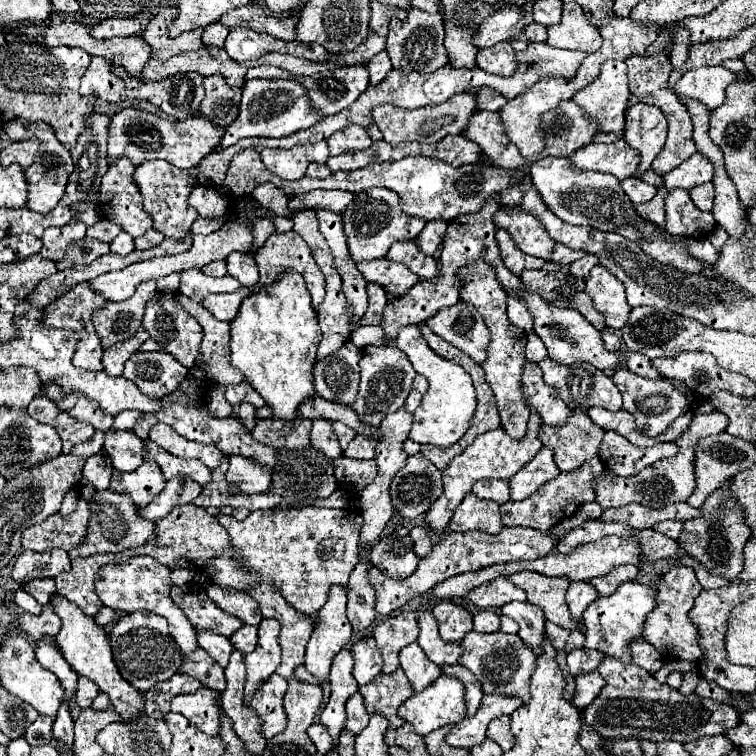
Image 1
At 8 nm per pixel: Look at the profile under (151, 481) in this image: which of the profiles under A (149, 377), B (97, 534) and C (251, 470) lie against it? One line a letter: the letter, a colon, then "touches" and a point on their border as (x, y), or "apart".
A: apart
B: touches (124, 493)
C: apart

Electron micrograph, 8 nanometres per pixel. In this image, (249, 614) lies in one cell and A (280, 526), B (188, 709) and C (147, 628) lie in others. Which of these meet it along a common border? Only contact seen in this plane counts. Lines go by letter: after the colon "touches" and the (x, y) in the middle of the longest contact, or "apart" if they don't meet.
A: touches (230, 588)
B: apart
C: apart

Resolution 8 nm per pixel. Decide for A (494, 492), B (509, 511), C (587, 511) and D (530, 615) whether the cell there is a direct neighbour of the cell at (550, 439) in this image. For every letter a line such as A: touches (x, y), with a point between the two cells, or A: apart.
A: apart
B: touches (580, 465)
C: apart
D: apart

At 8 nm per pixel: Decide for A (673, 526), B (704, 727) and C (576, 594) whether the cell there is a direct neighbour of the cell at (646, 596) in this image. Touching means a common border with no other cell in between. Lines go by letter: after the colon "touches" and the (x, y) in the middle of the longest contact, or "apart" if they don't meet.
A: apart
B: touches (619, 659)
C: touches (587, 606)

